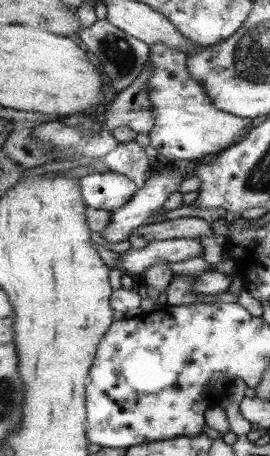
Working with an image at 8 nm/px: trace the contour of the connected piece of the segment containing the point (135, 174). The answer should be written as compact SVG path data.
M136 140L116 143L108 148L102 157L97 159L104 160L110 172L130 177L138 185L138 189L144 187L145 173L150 167L150 156L146 154L146 150Z

